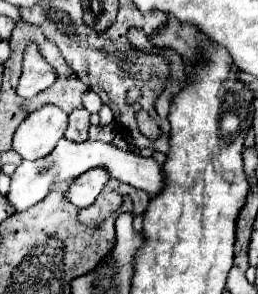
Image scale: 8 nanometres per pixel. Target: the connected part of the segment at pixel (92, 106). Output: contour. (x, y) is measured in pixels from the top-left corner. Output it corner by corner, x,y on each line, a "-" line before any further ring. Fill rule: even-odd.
86,91
84,97
82,97
82,101
84,101
84,109
88,113
98,113
100,107
102,107
102,101
100,101
98,95
94,95
94,91

